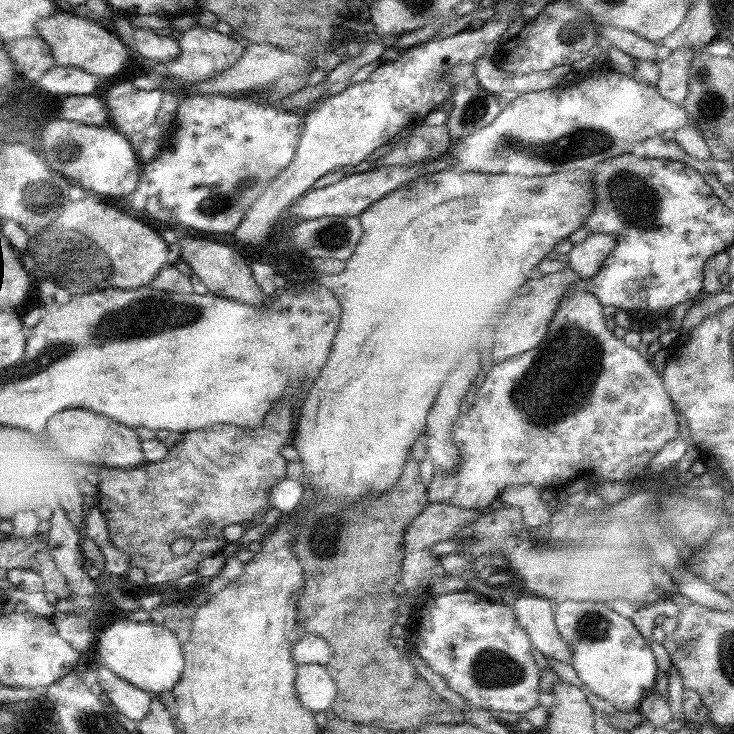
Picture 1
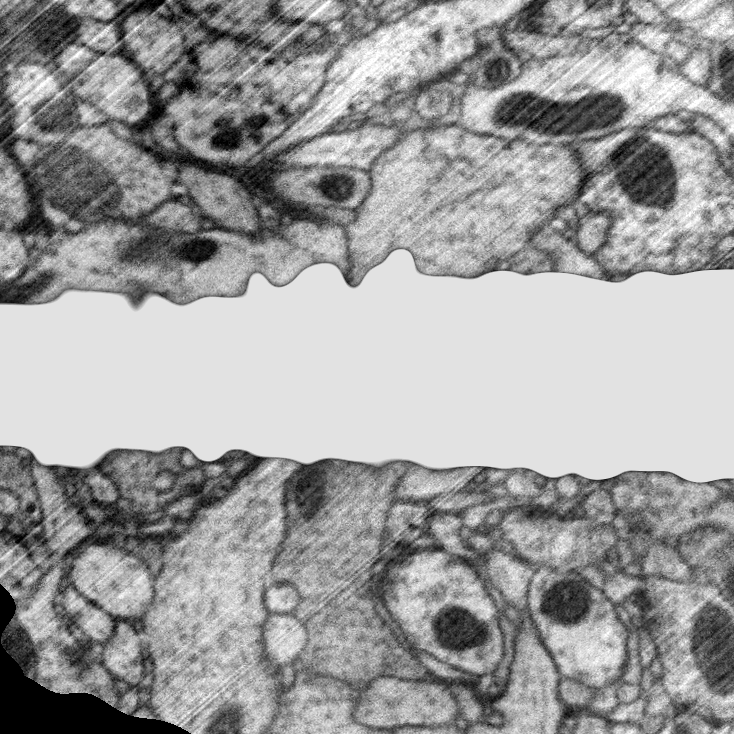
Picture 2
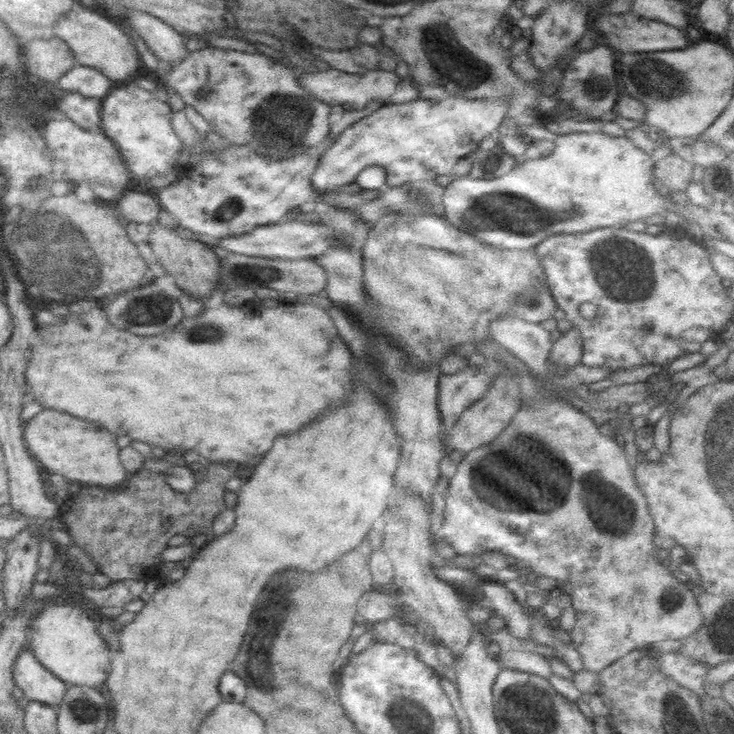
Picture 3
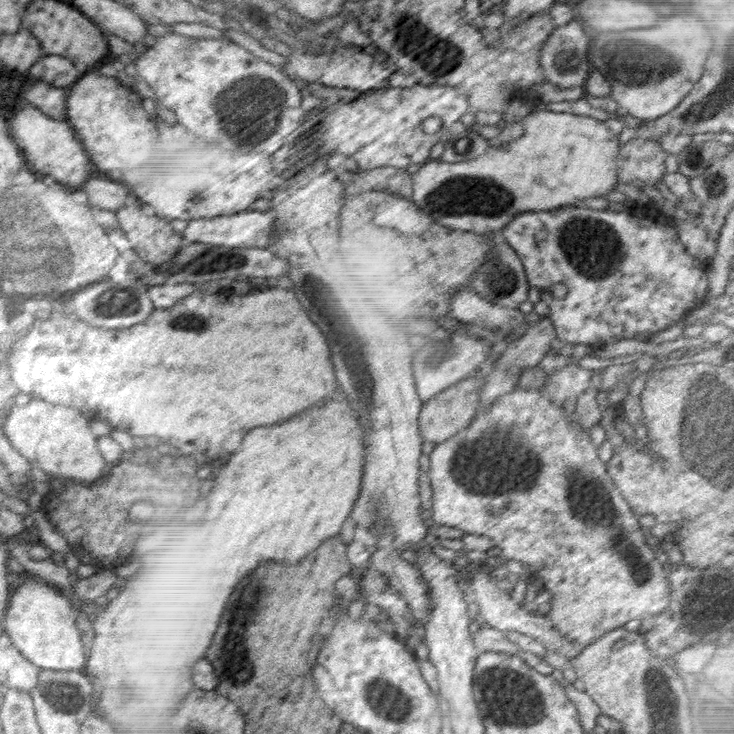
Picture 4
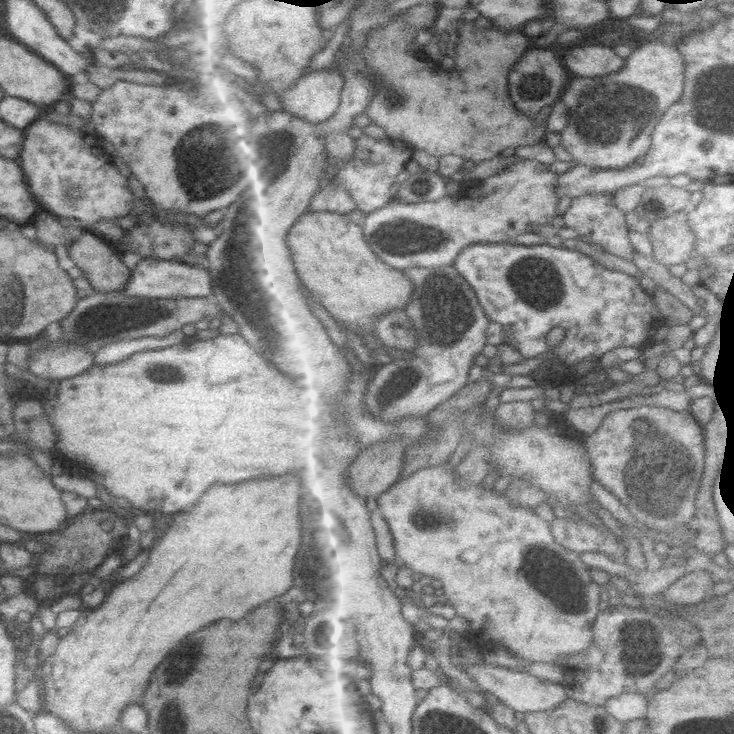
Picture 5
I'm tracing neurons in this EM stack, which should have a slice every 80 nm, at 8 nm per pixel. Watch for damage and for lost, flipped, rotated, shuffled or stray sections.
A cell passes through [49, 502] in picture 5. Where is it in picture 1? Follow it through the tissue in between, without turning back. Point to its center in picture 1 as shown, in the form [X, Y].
[88, 437]

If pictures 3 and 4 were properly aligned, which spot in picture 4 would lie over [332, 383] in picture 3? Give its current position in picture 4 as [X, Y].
[306, 368]

